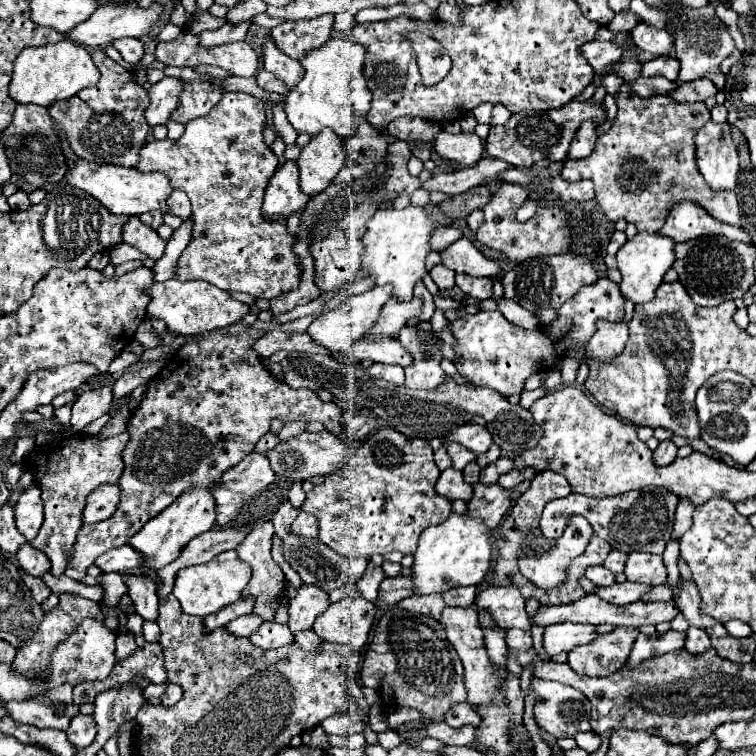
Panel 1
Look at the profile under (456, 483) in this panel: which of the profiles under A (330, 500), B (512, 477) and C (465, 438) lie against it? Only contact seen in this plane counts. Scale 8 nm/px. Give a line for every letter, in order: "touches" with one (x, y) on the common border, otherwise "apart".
A: touches (437, 490)
B: apart
C: apart

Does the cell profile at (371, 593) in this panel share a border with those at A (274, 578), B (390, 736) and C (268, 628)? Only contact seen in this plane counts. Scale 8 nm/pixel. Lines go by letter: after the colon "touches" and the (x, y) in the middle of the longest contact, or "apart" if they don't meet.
A: apart
B: apart
C: apart

